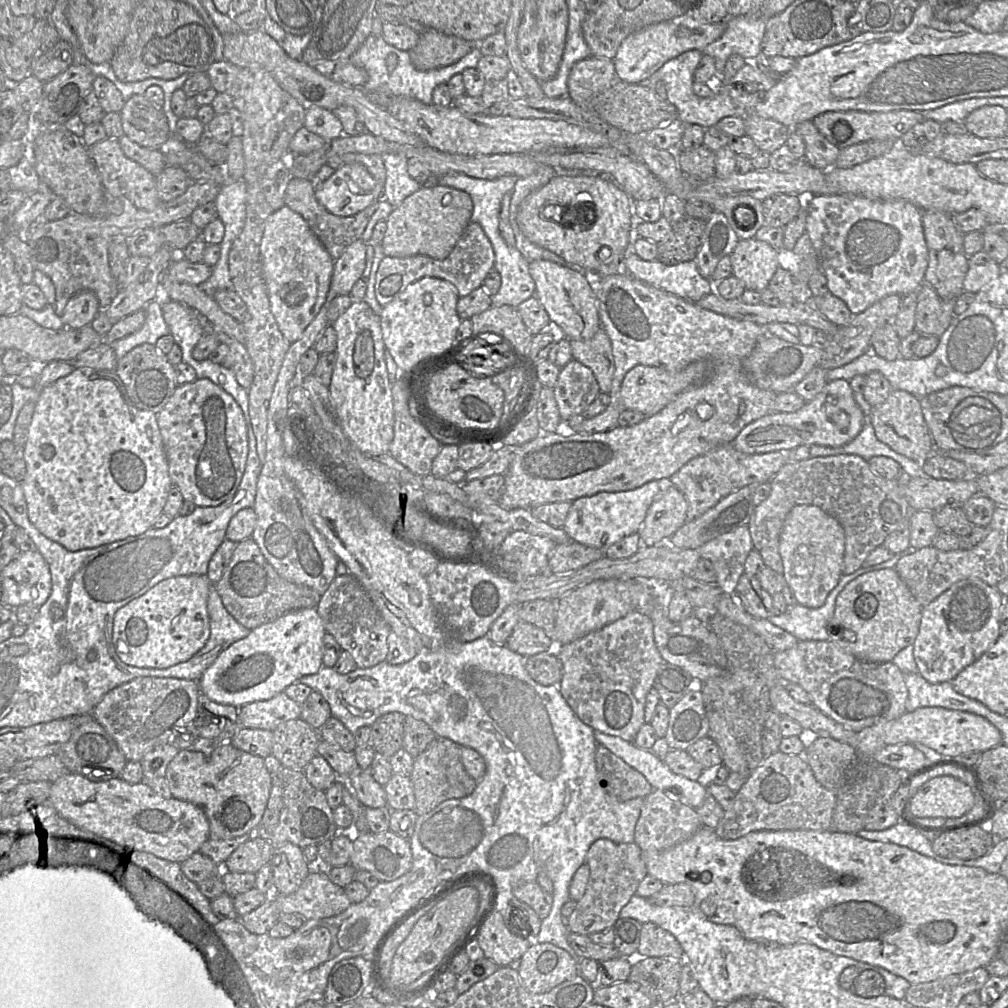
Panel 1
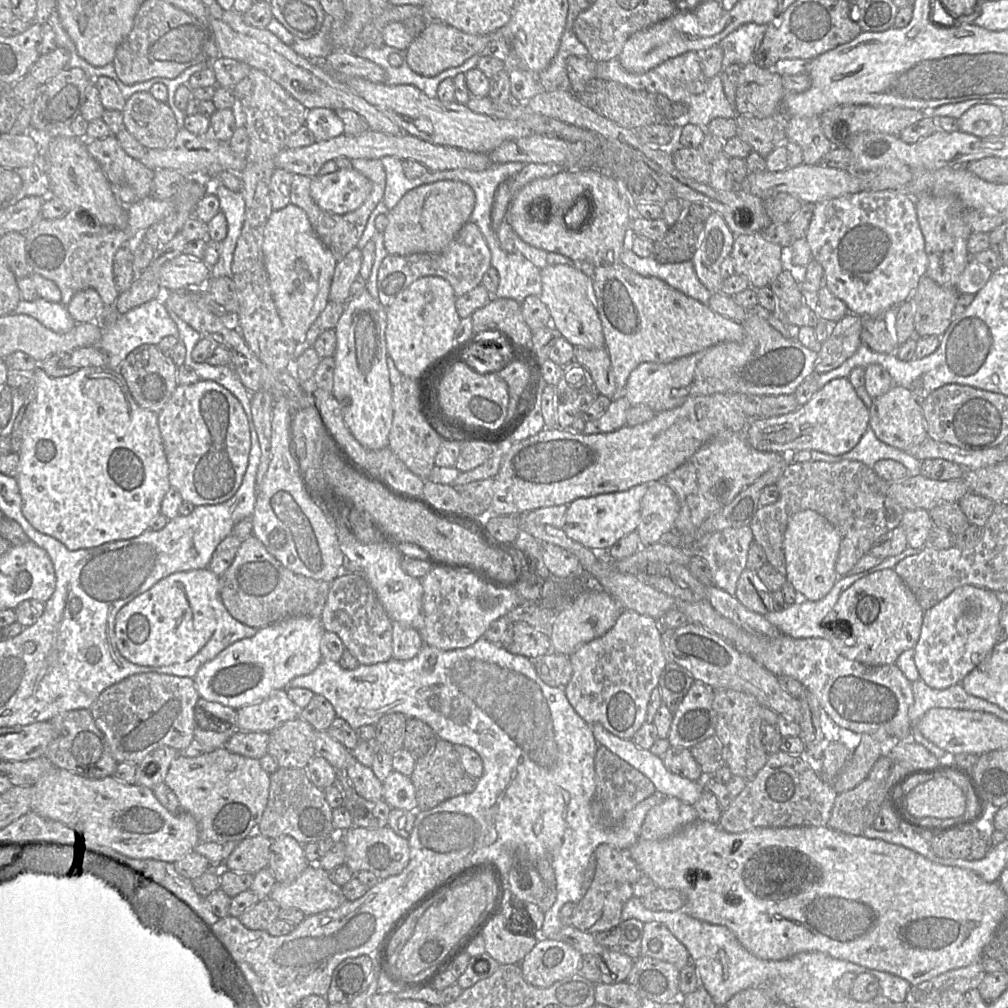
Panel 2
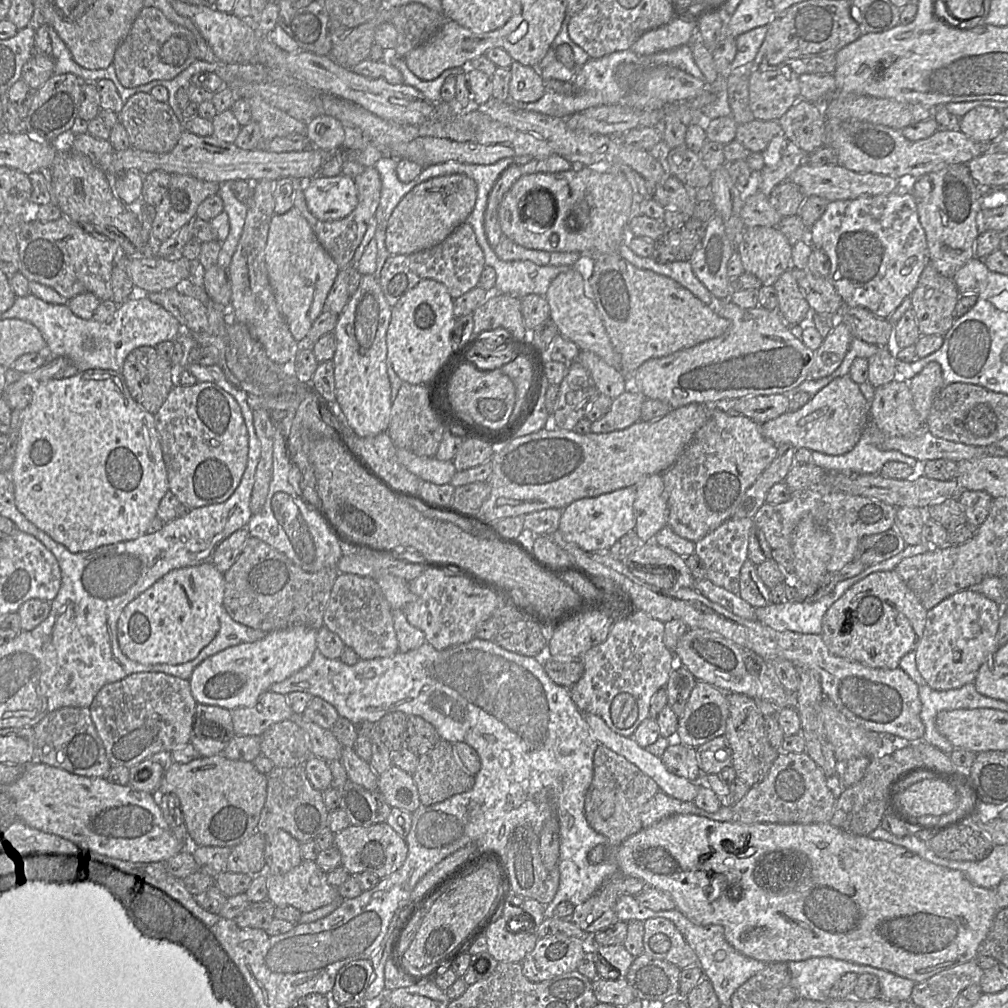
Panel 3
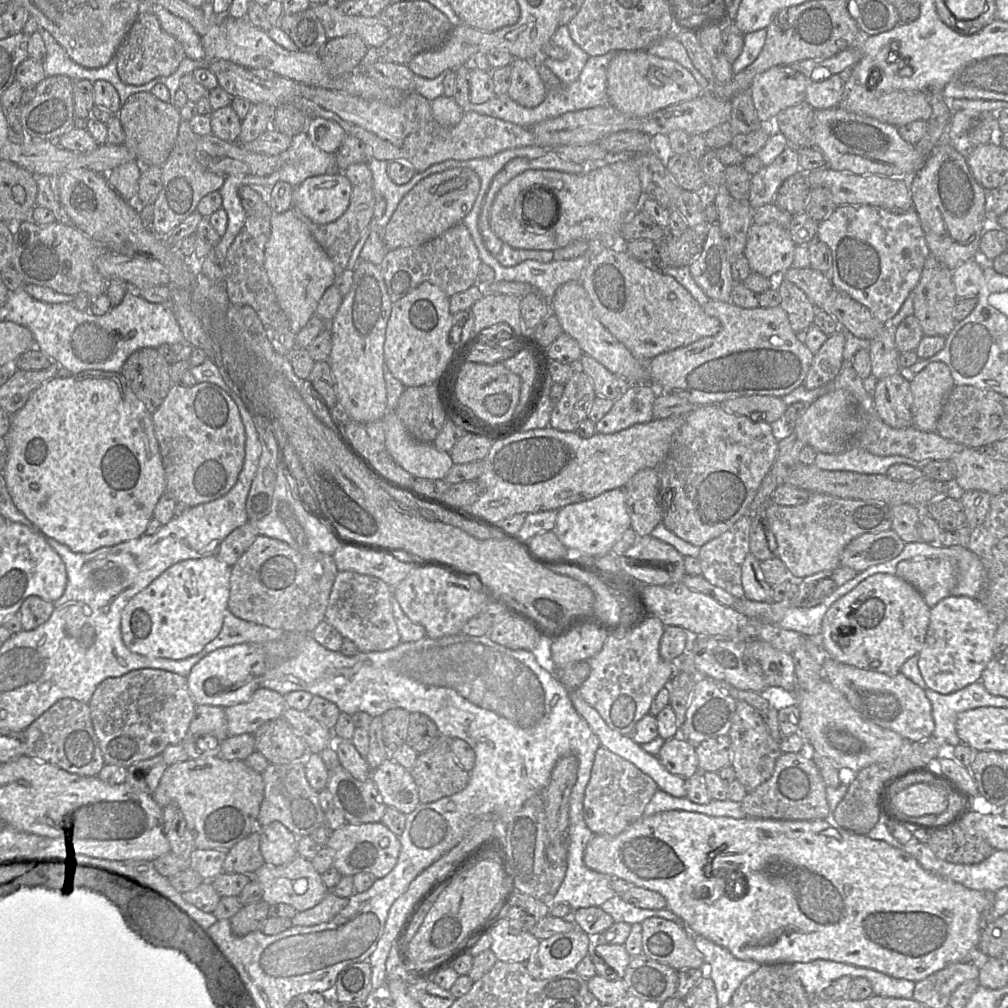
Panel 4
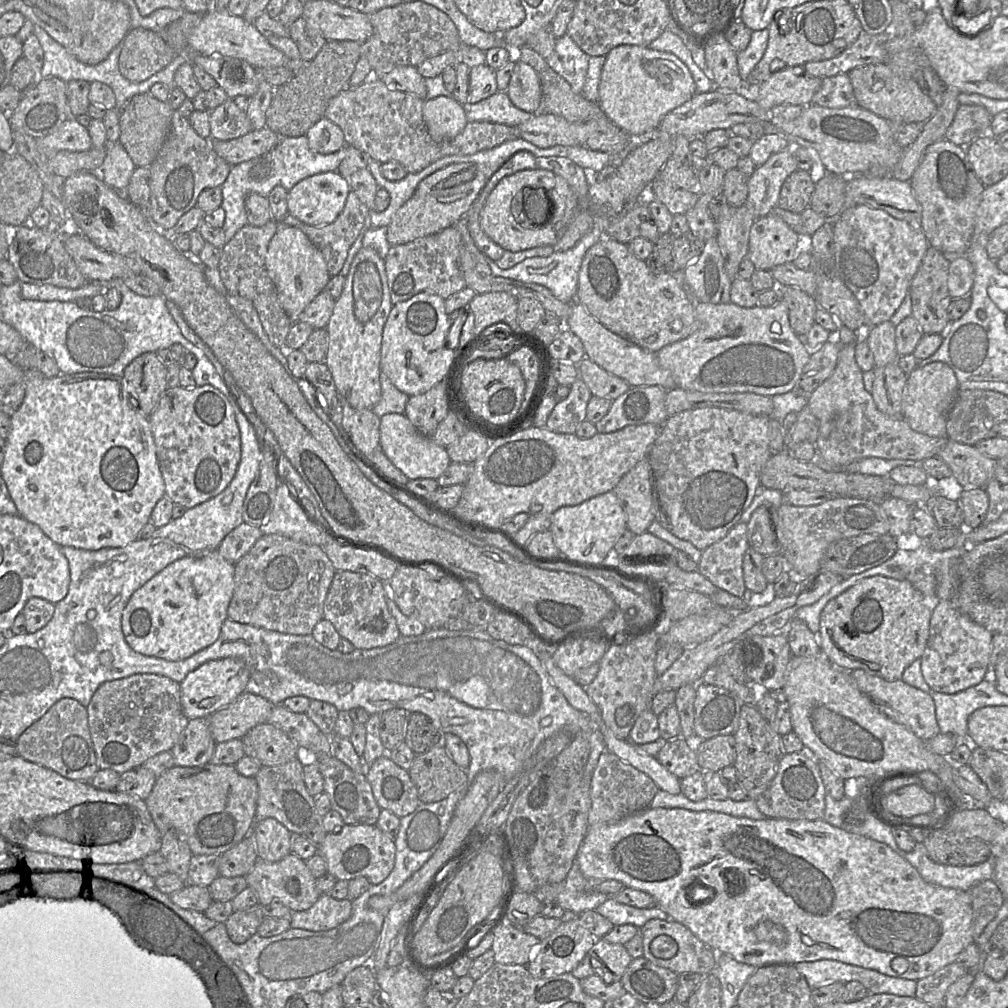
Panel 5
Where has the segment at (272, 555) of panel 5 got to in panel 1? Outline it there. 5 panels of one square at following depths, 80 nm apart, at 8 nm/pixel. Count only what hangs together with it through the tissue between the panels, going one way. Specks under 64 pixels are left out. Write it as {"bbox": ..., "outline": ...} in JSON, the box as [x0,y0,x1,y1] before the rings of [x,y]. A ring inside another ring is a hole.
{"bbox":[212,537,321,630],"outline":[[[250,537],[237,543],[229,565],[220,580],[212,584],[226,610],[241,625],[253,630],[288,612],[317,608],[321,595],[312,588],[282,578],[266,561],[257,543]]]}

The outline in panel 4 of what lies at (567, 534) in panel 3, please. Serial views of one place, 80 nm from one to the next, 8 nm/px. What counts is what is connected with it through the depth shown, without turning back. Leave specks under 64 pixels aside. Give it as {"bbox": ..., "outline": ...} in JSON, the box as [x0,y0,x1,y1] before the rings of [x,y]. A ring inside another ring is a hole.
{"bbox":[553,488,631,557],"outline":[[[616,488],[582,502],[564,506],[557,511],[553,532],[568,551],[578,551],[592,557],[611,553],[614,543],[631,527],[625,493]]]}

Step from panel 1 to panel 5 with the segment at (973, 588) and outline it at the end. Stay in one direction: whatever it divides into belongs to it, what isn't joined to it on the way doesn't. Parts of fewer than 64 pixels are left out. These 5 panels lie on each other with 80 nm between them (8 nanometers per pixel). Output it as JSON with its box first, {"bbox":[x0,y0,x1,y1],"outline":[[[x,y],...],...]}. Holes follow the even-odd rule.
{"bbox":[921,600,993,694],"outline":[[[940,600],[931,614],[929,638],[921,656],[921,672],[929,687],[954,694],[990,676],[993,634],[958,611],[952,601]]]}

